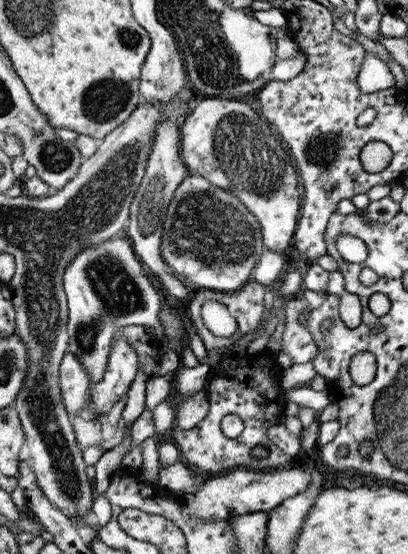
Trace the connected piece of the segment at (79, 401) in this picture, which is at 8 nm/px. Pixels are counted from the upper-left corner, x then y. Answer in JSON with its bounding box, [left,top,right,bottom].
[57,353,89,414]

